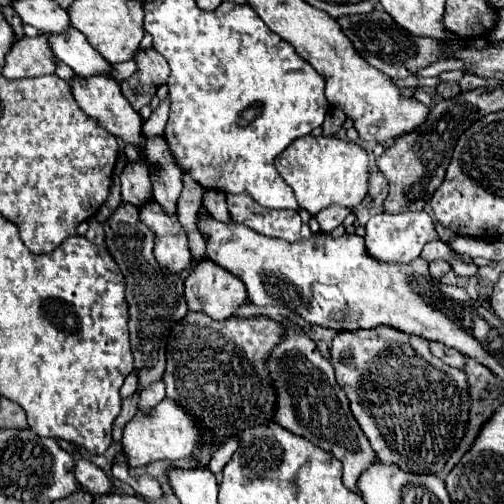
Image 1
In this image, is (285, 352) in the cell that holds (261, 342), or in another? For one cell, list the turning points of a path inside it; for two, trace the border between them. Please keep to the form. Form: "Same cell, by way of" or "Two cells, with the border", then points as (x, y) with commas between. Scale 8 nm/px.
Two cells, with the border (274, 421), (278, 394), (266, 363), (271, 352), (279, 346), (280, 341), (286, 336), (284, 323)

